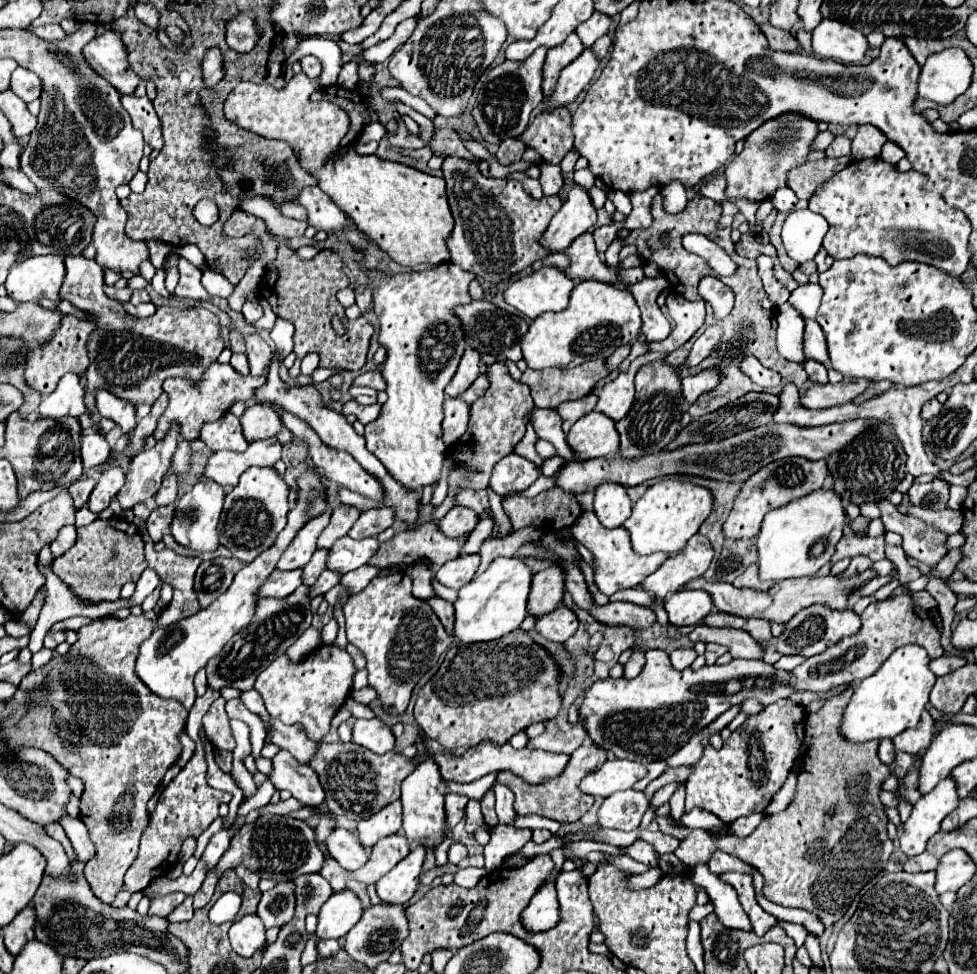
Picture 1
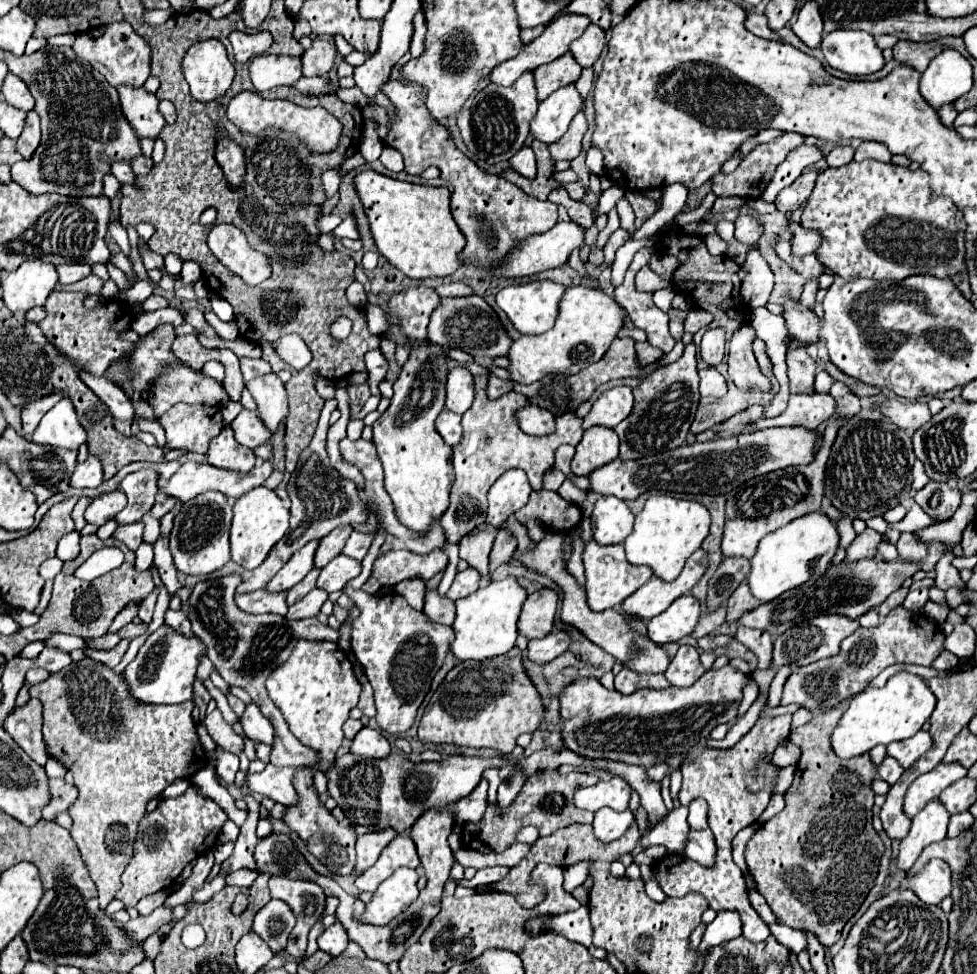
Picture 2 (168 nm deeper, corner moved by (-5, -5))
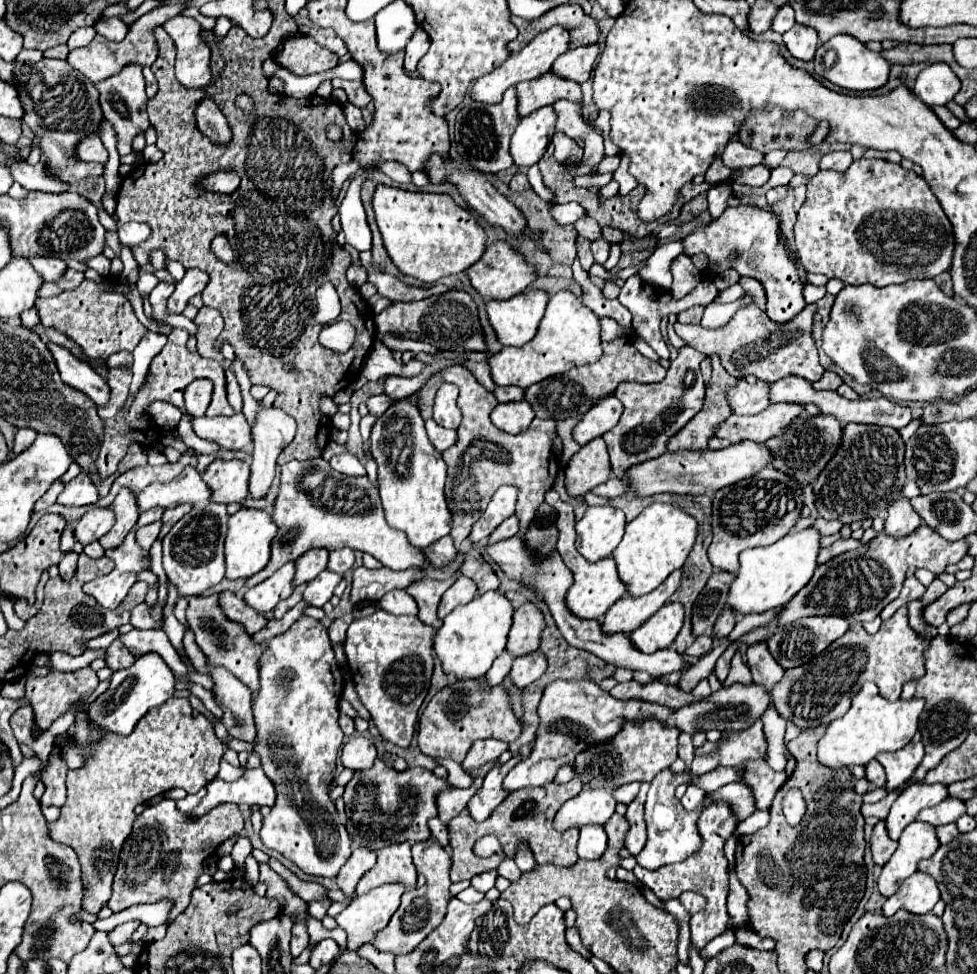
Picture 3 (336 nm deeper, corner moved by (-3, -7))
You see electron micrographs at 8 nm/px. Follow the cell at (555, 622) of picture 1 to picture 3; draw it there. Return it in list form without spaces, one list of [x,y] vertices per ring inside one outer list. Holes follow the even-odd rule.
[[[526,654],[522,658],[516,658],[510,670],[510,678],[518,688],[526,688],[534,680],[538,680],[546,670],[546,656],[544,654]]]

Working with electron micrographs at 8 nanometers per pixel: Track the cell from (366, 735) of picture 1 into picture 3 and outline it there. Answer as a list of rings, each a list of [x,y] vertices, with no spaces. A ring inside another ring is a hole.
[[[354,736],[342,746],[342,764],[350,770],[362,770],[370,768],[376,760],[378,752],[370,738],[366,736]]]

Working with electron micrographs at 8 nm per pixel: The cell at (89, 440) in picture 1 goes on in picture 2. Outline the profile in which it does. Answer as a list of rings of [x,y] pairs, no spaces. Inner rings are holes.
[[[88,456],[86,462],[78,464],[74,474],[70,476],[72,488],[98,488],[100,484],[102,484],[102,464],[94,456]]]

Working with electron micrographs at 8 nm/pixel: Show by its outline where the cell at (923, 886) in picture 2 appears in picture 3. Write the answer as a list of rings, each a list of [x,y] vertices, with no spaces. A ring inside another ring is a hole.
[[[918,870],[910,878],[906,878],[906,882],[902,882],[894,896],[886,900],[882,914],[892,916],[900,908],[906,908],[912,914],[926,914],[934,908],[938,900],[940,900],[938,884],[934,882],[934,878],[930,878],[930,874],[920,874]]]

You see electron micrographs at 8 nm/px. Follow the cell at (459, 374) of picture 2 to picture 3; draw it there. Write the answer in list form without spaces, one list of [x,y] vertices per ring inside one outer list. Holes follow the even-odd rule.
[[[444,382],[434,398],[434,420],[446,428],[458,428],[462,412],[458,410],[458,386]]]

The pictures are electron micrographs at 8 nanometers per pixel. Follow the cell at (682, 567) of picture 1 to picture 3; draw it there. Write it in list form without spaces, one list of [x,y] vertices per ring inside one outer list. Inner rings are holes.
[[[682,568],[674,570],[674,574],[670,574],[670,578],[662,582],[662,586],[658,586],[658,590],[652,590],[650,594],[644,594],[642,598],[630,598],[630,594],[622,596],[606,612],[602,630],[606,630],[606,634],[634,632],[636,628],[640,628],[640,624],[644,624],[670,600],[670,596],[678,590],[680,580],[682,580]]]

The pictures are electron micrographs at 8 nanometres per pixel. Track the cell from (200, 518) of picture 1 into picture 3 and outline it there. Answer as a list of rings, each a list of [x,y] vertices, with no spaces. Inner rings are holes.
[[[208,502],[204,508],[192,506],[162,540],[164,546],[164,570],[170,582],[178,586],[180,596],[198,596],[206,588],[218,584],[224,578],[224,540],[228,530],[226,504]]]

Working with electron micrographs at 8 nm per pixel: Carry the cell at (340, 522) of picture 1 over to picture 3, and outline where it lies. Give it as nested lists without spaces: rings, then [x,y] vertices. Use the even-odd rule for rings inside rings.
[[[308,550],[302,558],[296,560],[296,578],[294,584],[304,584],[316,578],[328,562],[330,550]]]

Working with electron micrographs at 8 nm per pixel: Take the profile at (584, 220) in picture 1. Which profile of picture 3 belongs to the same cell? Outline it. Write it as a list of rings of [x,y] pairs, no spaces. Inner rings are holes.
[[[498,240],[498,242],[494,242],[494,244],[486,246],[484,256],[482,256],[474,266],[470,266],[466,272],[468,272],[468,276],[470,276],[472,286],[474,286],[486,300],[500,300],[500,298],[508,300],[508,298],[520,294],[526,286],[530,286],[530,284],[538,278],[536,266],[530,264],[530,262],[526,260],[526,256],[524,256],[522,252],[518,252],[518,250],[516,250],[510,242],[506,242],[506,240]]]

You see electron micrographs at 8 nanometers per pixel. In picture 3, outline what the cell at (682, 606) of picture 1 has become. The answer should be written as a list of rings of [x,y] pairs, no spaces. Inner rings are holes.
[[[670,602],[664,604],[648,622],[636,628],[630,634],[630,640],[636,644],[638,650],[652,654],[656,650],[668,648],[678,636],[678,630],[682,630],[682,626],[684,626],[684,606],[678,602]]]

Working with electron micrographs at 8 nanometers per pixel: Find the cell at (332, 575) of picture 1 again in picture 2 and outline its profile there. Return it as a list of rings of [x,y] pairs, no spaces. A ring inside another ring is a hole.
[[[314,588],[312,592],[308,592],[300,602],[296,602],[294,606],[288,608],[286,620],[302,620],[302,618],[310,618],[310,616],[318,616],[322,602],[328,598],[328,594],[320,588]]]

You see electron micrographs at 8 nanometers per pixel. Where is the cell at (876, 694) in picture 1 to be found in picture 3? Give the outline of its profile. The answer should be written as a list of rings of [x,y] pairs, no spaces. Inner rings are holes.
[[[866,682],[860,692],[854,696],[850,710],[836,718],[822,740],[818,742],[818,760],[830,768],[868,764],[880,752],[892,752],[904,748],[918,730],[918,716],[924,710],[924,698],[910,700],[886,700],[880,696],[874,682]]]

